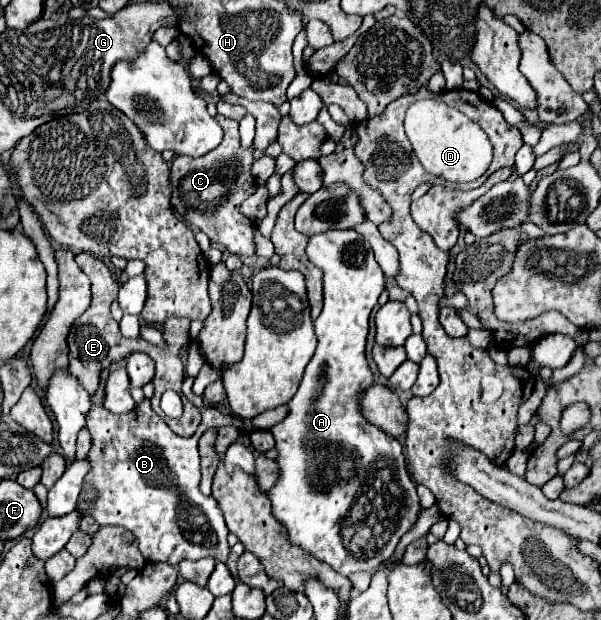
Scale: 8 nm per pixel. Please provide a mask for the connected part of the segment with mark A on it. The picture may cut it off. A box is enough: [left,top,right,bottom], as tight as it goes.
[269,229,421,577]

